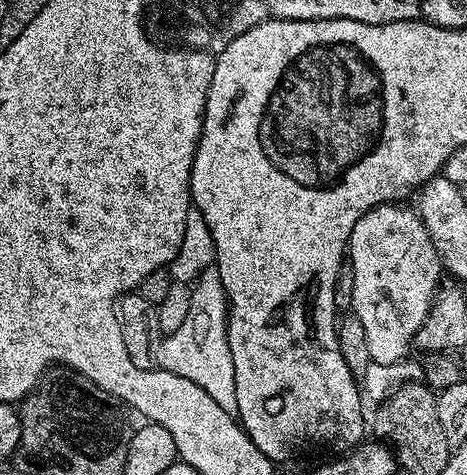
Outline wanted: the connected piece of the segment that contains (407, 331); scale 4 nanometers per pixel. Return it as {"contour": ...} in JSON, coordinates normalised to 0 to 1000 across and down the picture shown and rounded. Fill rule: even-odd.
{"contour":[[[850,425],[816,429],[777,451],[752,484],[743,524],[743,552],[752,560],[760,594],[752,657],[769,669],[769,678],[777,678],[777,695],[786,703],[786,737],[794,737],[799,766],[807,771],[850,766],[874,745],[876,733],[880,741],[889,703],[897,686],[906,686],[919,646],[927,640],[927,625],[936,621],[936,608],[949,587],[944,545],[936,541],[908,467],[887,440],[882,446],[867,436],[876,434],[861,434]]]}

